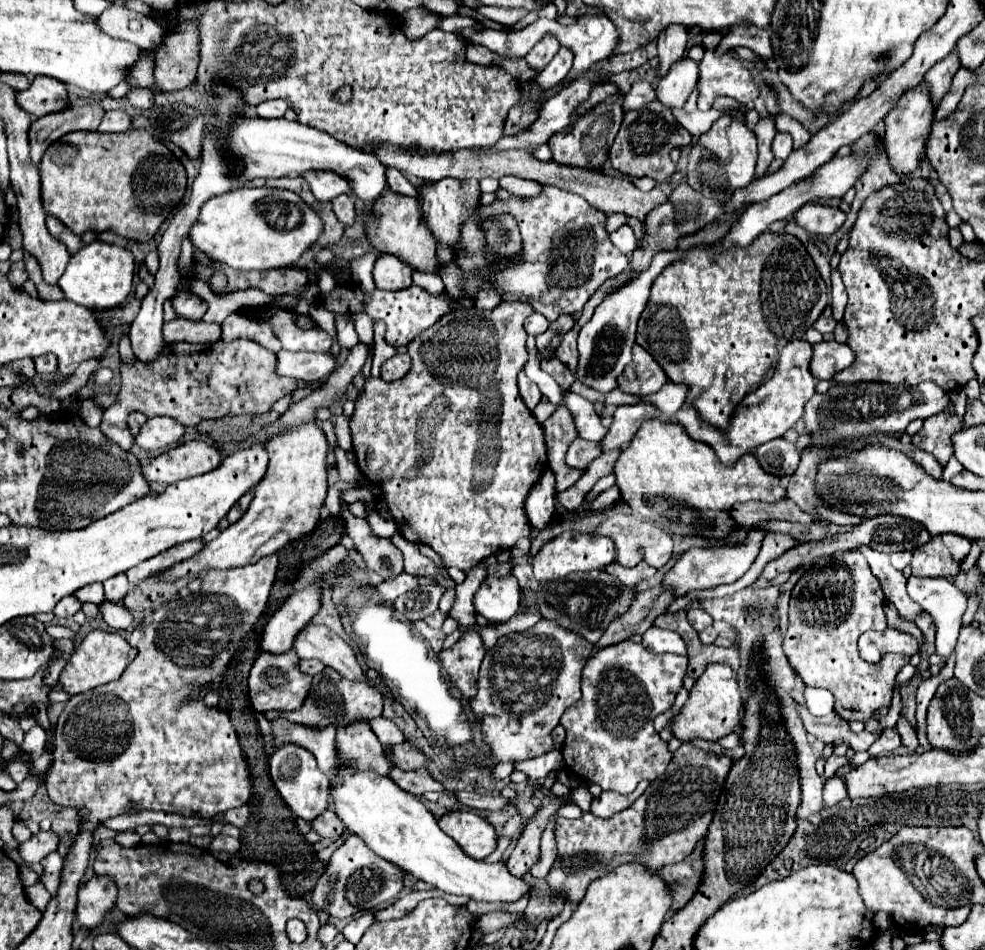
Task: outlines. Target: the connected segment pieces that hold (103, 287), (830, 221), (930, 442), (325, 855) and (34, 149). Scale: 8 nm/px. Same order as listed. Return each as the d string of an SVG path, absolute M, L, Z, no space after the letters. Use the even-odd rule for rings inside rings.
M92 241L90 245L82 247L78 253L72 255L58 285L64 291L66 299L70 299L82 307L88 307L92 311L114 309L120 303L124 303L126 297L130 295L134 269L136 269L134 255L126 247L114 245L114 243L104 243L104 241Z
M810 203L798 209L798 213L794 213L794 221L810 233L828 237L828 235L834 235L844 225L846 213L830 205Z
M950 409L950 413L942 411L924 421L924 427L914 435L914 445L932 453L942 465L946 465L946 461L954 455L952 435L960 433L962 427L964 421L960 415L956 415L954 409Z
M342 834L340 836L340 838L334 842L333 844L331 844L330 846L328 846L325 849L322 849L318 852L316 852L316 857L323 863L327 863L332 855L332 853L338 848L340 847L346 840L346 836L344 834Z
M98 105L70 107L62 113L50 113L40 117L30 127L30 155L34 165L40 165L42 153L48 145L72 131L96 131L102 121L104 109Z

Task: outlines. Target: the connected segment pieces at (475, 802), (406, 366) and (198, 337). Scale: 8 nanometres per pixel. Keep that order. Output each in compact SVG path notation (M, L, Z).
M454 791L452 793L462 805L476 807L476 809L490 809L496 811L508 803L504 797L492 797L492 795L478 795L478 793L464 793L464 791Z
M408 353L404 355L394 355L390 357L384 365L382 365L382 379L384 381L396 381L396 379L402 379L408 371L410 371L410 365L412 365L412 359Z
M172 319L166 321L162 327L162 335L166 343L176 341L190 341L190 343L214 343L222 335L220 323L204 323L204 321L190 321L190 319Z

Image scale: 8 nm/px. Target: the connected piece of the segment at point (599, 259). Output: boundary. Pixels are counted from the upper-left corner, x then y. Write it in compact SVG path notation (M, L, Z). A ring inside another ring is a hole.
M544 185L542 193L532 199L518 199L512 201L494 201L492 205L482 205L478 211L480 217L490 219L498 217L502 213L514 215L518 221L524 247L522 253L526 257L526 263L514 265L500 275L492 277L490 281L476 283L470 277L472 269L478 267L494 267L502 259L494 259L492 255L484 253L484 233L478 227L478 219L468 221L462 227L462 249L456 255L458 265L468 273L466 283L466 297L470 293L470 299L474 299L478 289L484 287L496 287L502 291L502 297L506 301L526 301L534 305L538 313L542 313L548 321L556 321L564 313L580 313L586 301L594 295L594 291L608 279L620 275L628 267L628 257L618 253L618 249L610 243L608 233L604 231L606 215L592 205L588 205L586 199L580 195L562 191L558 187Z

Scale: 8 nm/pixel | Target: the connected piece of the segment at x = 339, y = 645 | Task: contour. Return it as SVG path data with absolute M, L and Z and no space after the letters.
M314 623L306 625L306 629L302 629L302 633L298 633L298 637L294 641L294 649L300 659L318 659L326 667L340 673L344 679L364 681L370 687L374 687L376 691L380 691L384 699L392 699L390 689L380 687L382 681L372 681L358 665L352 647L342 637L332 633L328 627L314 625Z

